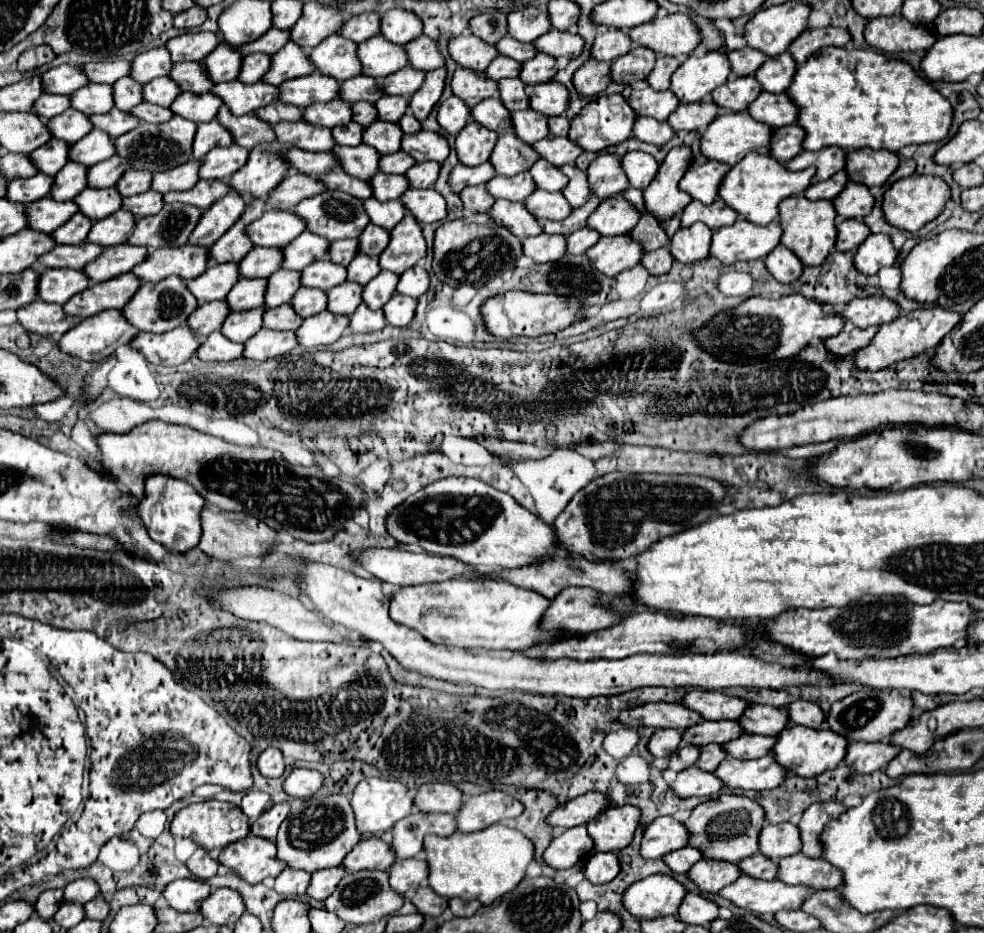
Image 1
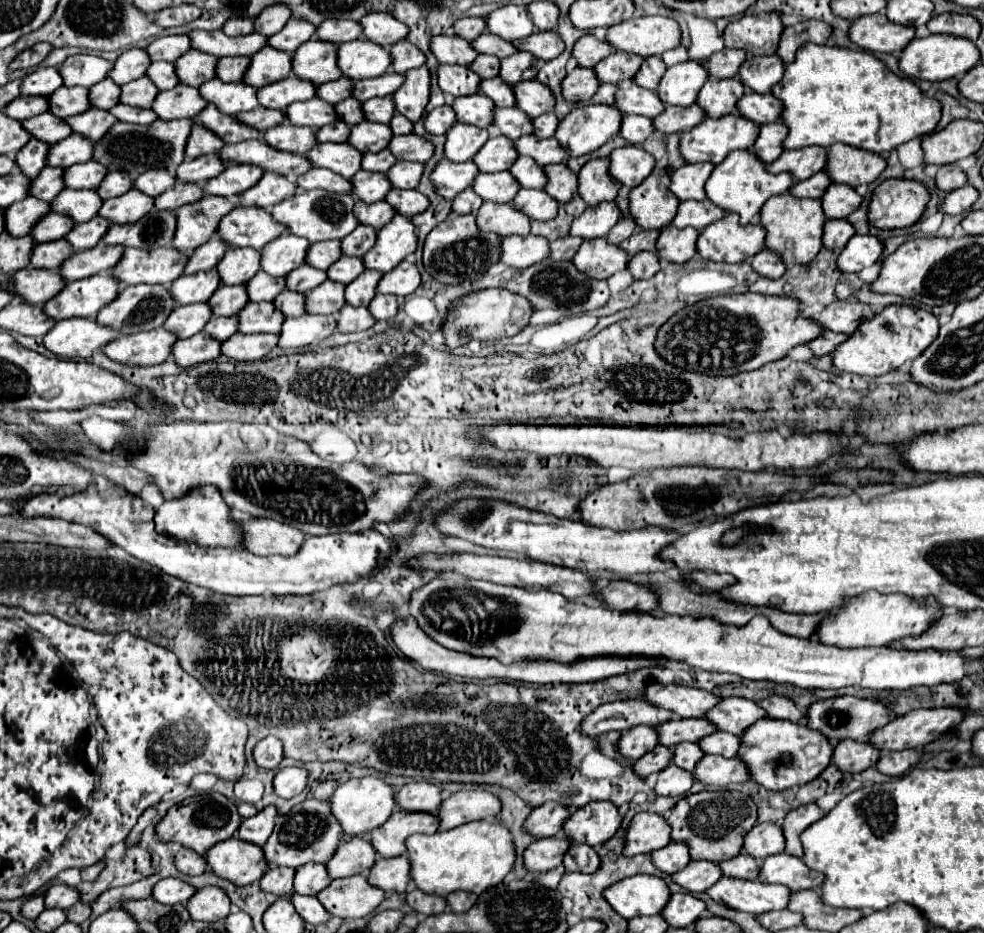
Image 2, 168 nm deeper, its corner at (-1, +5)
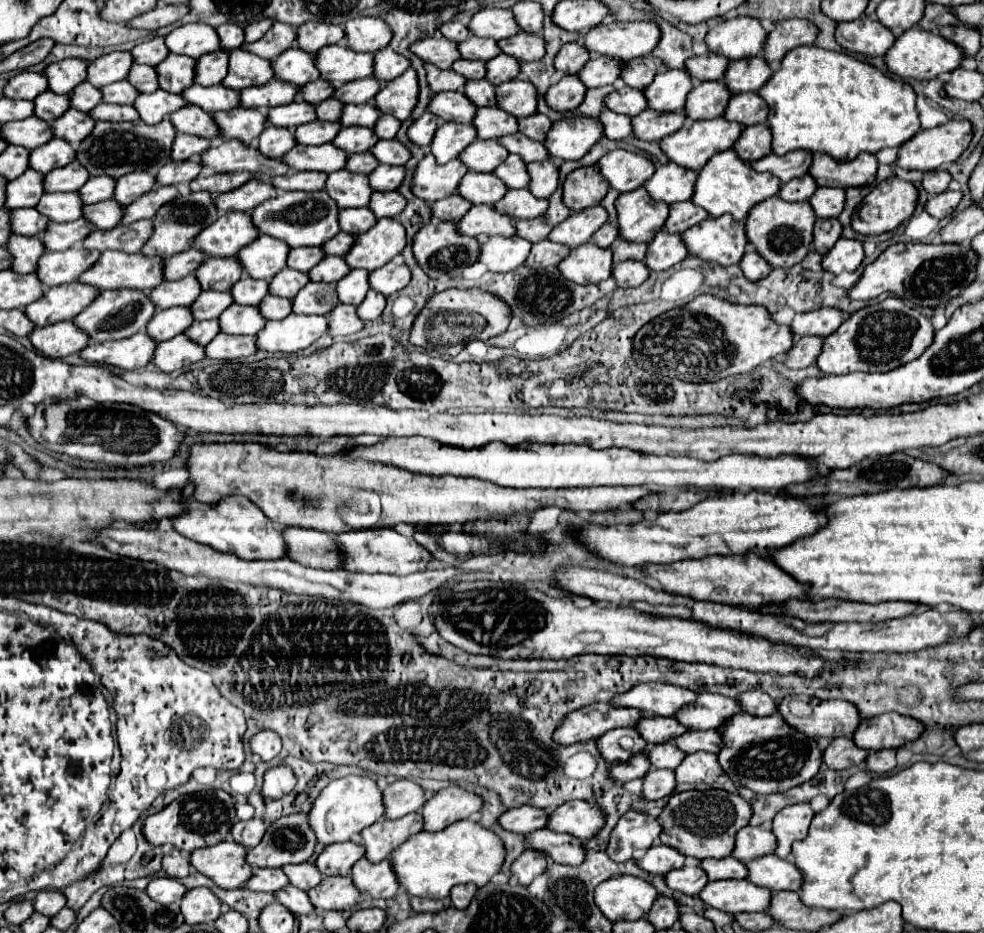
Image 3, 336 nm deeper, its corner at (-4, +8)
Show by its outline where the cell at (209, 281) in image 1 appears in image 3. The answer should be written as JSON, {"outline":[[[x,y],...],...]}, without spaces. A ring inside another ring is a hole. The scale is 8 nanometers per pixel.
{"outline":[[[188,275],[186,279],[164,281],[158,287],[154,287],[150,291],[150,301],[158,311],[170,307],[190,307],[190,303],[194,303],[194,299],[200,293],[202,291],[198,287],[198,281],[194,279],[194,275]]]}

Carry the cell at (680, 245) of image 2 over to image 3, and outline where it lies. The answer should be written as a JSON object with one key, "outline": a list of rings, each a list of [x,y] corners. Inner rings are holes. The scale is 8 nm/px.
{"outline":[[[658,231],[658,235],[648,243],[646,251],[646,267],[650,271],[666,271],[680,263],[688,255],[686,247],[682,247],[680,235],[670,235],[668,231]]]}

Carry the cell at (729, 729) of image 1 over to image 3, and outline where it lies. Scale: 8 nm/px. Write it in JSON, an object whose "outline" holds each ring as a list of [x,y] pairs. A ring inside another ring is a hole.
{"outline":[[[642,717],[636,725],[636,731],[646,743],[656,745],[682,735],[686,729],[680,727],[676,717]]]}

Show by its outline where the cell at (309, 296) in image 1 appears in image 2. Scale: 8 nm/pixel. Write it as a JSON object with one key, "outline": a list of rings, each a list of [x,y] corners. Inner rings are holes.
{"outline":[[[283,290],[279,298],[275,298],[275,306],[281,308],[281,312],[287,318],[297,318],[305,314],[305,294],[293,292],[293,290]]]}

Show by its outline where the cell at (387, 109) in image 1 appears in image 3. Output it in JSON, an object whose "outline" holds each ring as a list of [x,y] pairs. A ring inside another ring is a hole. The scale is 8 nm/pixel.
{"outline":[[[372,103],[366,105],[344,105],[342,109],[342,117],[340,117],[340,125],[342,127],[374,127],[376,119],[380,117],[380,113],[372,107]]]}

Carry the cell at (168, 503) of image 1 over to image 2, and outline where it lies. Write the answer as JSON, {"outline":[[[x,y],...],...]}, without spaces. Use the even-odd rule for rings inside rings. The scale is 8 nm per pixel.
{"outline":[[[199,486],[181,498],[163,502],[155,508],[155,530],[163,536],[195,542],[207,548],[239,548],[239,526],[229,518],[229,506],[223,502],[215,486]]]}

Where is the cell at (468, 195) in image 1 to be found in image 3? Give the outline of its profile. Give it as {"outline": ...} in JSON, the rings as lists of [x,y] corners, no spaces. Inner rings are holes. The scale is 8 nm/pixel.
{"outline":[[[450,195],[442,201],[434,201],[430,203],[430,211],[432,211],[432,217],[438,217],[438,219],[444,219],[444,221],[458,221],[462,219],[462,215],[470,209],[472,205],[466,203],[464,199],[458,199],[458,195]]]}

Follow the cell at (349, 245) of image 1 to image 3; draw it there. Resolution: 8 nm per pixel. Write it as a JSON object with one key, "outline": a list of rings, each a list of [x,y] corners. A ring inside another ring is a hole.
{"outline":[[[298,247],[298,249],[290,249],[286,265],[290,269],[308,273],[310,267],[314,267],[322,257],[324,255],[322,255],[322,249],[320,247]]]}

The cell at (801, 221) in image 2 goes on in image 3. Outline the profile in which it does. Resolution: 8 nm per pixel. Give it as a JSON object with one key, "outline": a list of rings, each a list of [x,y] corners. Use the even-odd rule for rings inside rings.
{"outline":[[[774,195],[750,209],[746,217],[746,239],[756,247],[756,253],[768,261],[770,267],[792,267],[800,263],[812,247],[814,221],[814,211],[810,211],[808,201],[790,203]]]}

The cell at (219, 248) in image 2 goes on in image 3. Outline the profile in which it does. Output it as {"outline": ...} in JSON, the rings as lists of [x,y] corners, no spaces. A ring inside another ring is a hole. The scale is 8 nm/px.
{"outline":[[[190,249],[166,259],[166,263],[162,267],[164,281],[178,281],[178,279],[194,273],[194,267],[198,267],[202,261],[204,261],[204,257],[198,255],[198,251],[190,251]]]}

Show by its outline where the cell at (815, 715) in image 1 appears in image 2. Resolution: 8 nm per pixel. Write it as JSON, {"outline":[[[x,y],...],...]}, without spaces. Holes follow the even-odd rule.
{"outline":[[[769,696],[757,702],[761,708],[767,710],[767,714],[771,718],[783,718],[783,720],[791,720],[791,722],[801,722],[803,718],[807,718],[805,710],[799,710],[799,706],[785,696]]]}

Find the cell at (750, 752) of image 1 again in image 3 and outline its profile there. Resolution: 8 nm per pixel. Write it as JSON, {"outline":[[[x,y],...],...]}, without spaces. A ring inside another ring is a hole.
{"outline":[[[714,729],[710,731],[686,731],[672,739],[672,743],[684,751],[684,753],[696,753],[696,751],[708,751],[708,753],[718,753],[718,747],[722,747],[718,741],[718,733]]]}

